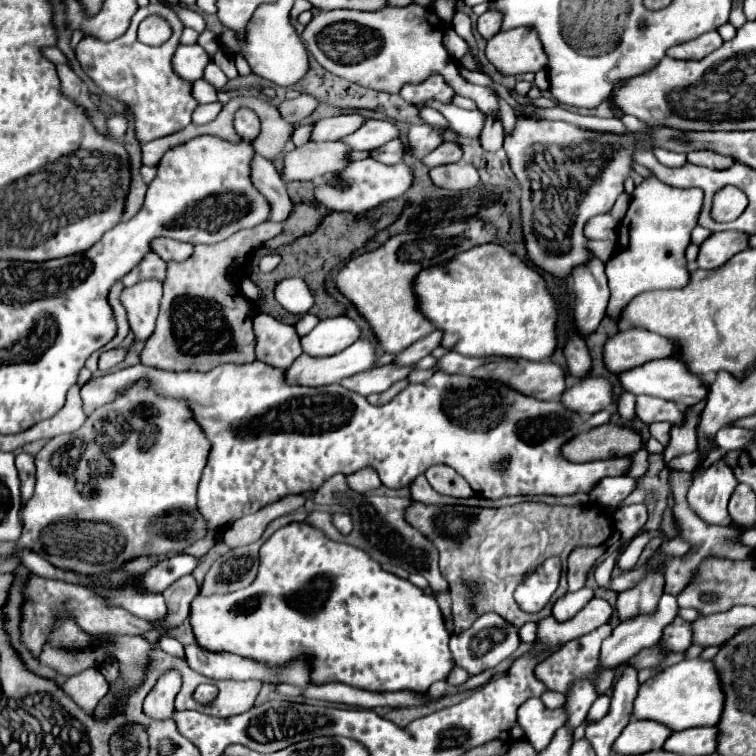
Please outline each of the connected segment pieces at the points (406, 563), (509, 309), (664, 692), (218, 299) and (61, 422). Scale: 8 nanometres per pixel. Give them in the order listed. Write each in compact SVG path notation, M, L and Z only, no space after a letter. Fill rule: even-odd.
M358 495L358 503L352 507L352 523L354 529L350 535L342 533L326 533L334 541L350 543L352 547L360 547L362 551L368 551L372 559L378 563L392 563L408 573L420 573L430 583L430 593L440 593L446 589L446 579L438 571L438 551L436 547L420 535L414 527L410 527L404 521L404 507L410 503L410 499L400 497L386 497L386 495Z
M484 243L454 255L454 259L432 265L412 281L420 313L442 331L442 347L468 357L512 357L528 361L546 361L556 349L556 301L550 295L544 279L520 257L508 253L496 243Z
M686 659L656 673L640 685L632 707L632 717L664 723L672 731L682 731L690 727L716 725L722 713L722 705L724 693L720 689L718 673L716 667L712 667L712 661Z
M262 155L252 157L252 185L260 191L260 195L266 195L271 205L270 215L264 223L252 229L236 231L222 243L196 245L192 257L184 263L166 263L168 275L164 279L164 295L160 301L156 331L148 337L144 349L140 351L140 361L144 365L174 371L208 371L220 363L250 363L256 359L248 299L262 301L262 293L246 277L238 285L238 273L242 265L248 265L252 253L264 241L282 231L283 222L290 215L288 211L292 209L292 201L278 169Z
M138 383L122 399L96 409L84 423L78 391L80 387L72 385L64 407L54 417L44 419L30 429L32 441L50 441L36 455L36 489L24 507L24 531L18 543L22 547L30 547L54 567L98 573L110 567L108 561L112 561L114 567L140 555L180 551L204 537L204 521L196 509L196 487L206 465L210 443L192 419L186 403L182 399L162 399L144 383ZM84 487L88 487L86 495L82 491Z

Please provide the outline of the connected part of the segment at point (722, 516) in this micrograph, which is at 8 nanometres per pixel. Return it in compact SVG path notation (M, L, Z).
M718 461L702 475L696 475L688 491L688 505L708 525L730 525L732 519L726 511L726 505L736 485L738 481L732 469Z

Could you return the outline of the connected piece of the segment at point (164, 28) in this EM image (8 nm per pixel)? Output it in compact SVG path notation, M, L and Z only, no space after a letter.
M148 17L140 25L140 41L148 45L162 45L170 37L170 25L160 17Z

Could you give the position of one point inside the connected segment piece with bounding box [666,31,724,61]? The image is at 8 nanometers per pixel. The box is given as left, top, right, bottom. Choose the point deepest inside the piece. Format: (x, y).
(700, 47)

